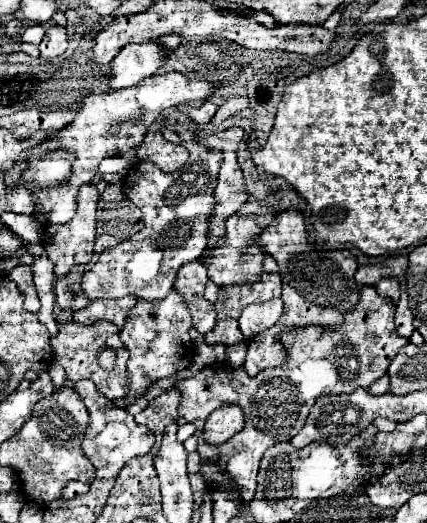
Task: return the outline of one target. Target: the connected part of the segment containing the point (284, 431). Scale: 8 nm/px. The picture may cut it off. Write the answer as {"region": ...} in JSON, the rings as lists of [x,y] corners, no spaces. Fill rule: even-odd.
{"region":[[[362,286],[358,304],[344,316],[340,326],[304,326],[282,332],[278,342],[286,348],[286,360],[280,366],[250,378],[244,368],[226,368],[226,362],[214,362],[192,378],[176,380],[174,388],[182,394],[178,414],[196,426],[194,436],[198,438],[200,460],[212,460],[212,464],[218,464],[220,472],[238,486],[244,502],[250,502],[256,492],[256,472],[262,454],[276,442],[292,440],[302,430],[318,396],[368,388],[386,374],[390,360],[402,346],[408,344],[408,338],[396,336],[394,312],[396,308],[392,300],[378,296],[374,286]],[[224,402],[240,404],[246,414],[246,424],[244,430],[226,444],[210,446],[202,440],[202,428],[208,414]]]}

